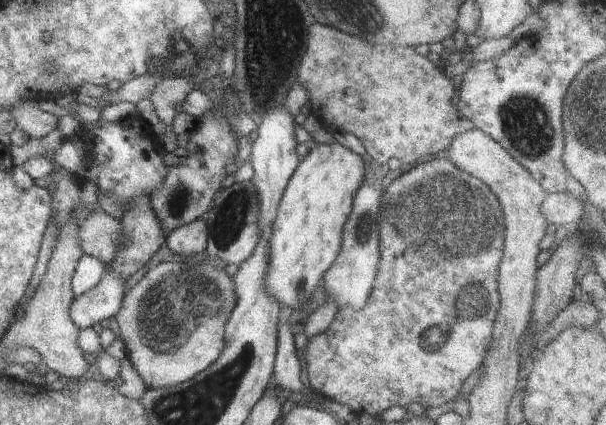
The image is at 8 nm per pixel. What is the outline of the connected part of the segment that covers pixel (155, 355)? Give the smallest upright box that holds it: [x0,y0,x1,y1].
[115,253,237,388]

